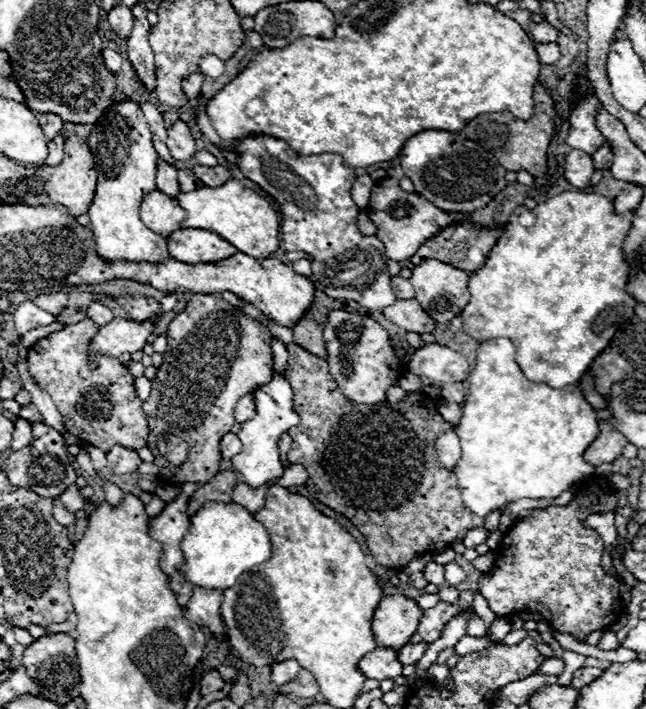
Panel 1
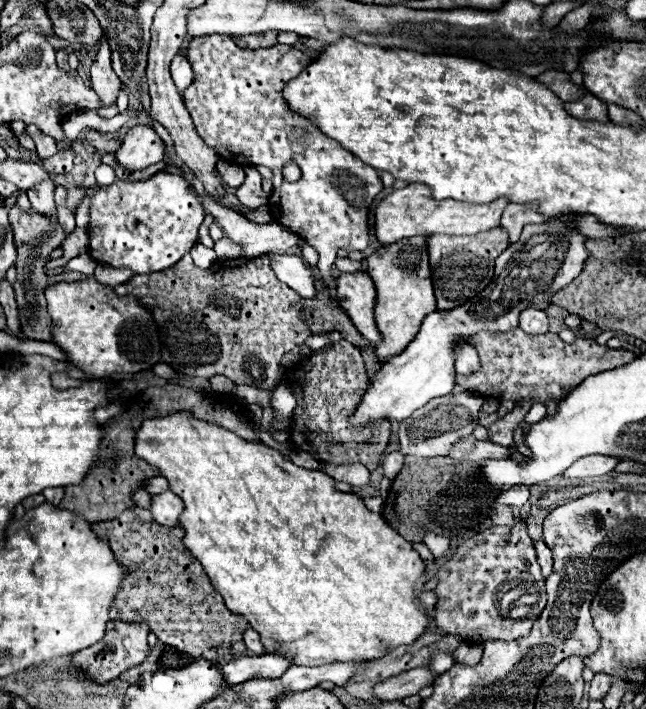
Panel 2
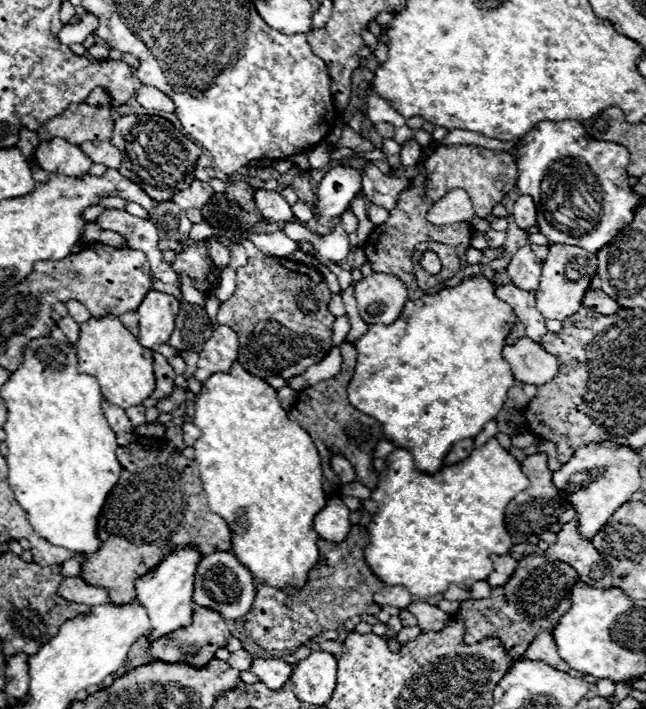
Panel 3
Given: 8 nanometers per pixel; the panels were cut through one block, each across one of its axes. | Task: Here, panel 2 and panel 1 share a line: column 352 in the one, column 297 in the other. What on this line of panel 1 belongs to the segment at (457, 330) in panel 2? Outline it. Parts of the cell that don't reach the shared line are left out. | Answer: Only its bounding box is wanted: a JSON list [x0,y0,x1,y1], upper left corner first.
[232,336,300,488]

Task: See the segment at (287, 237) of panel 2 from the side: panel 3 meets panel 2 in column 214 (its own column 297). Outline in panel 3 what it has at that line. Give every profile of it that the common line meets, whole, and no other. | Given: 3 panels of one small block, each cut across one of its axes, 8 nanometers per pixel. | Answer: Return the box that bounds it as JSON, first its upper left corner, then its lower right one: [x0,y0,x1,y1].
[292,200,314,224]

